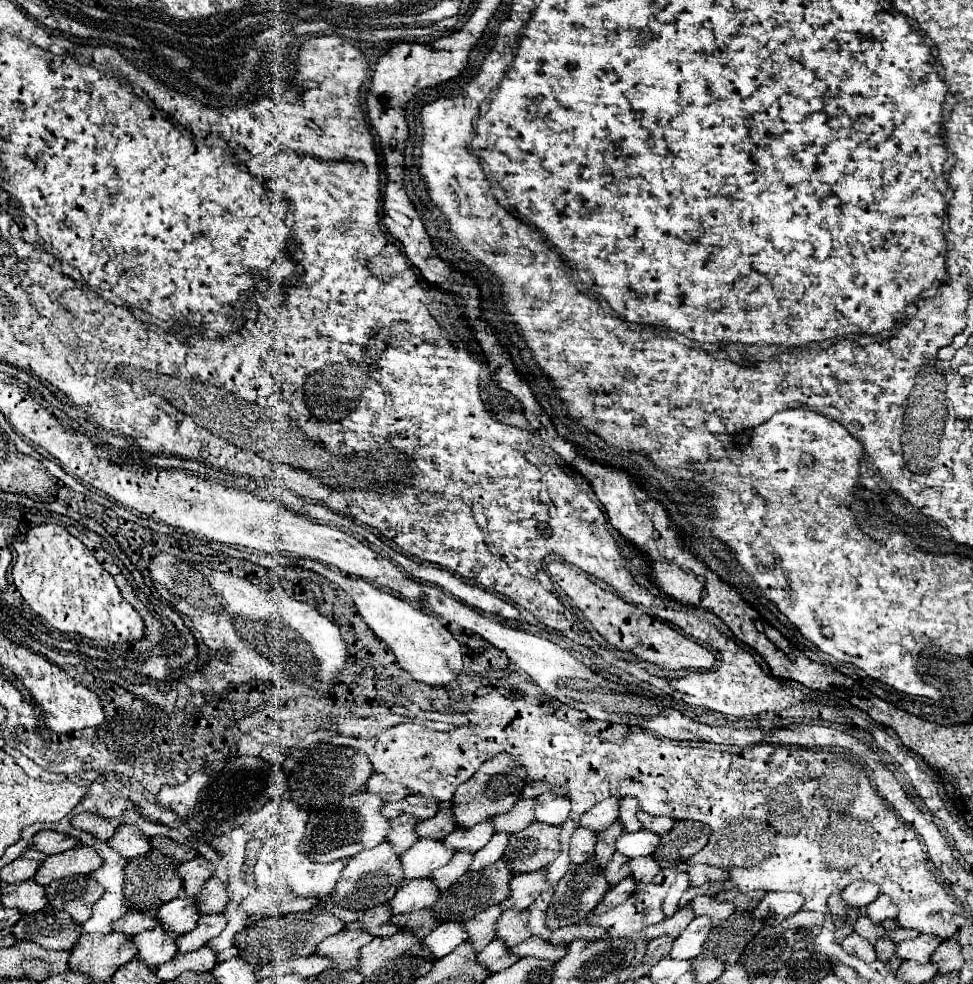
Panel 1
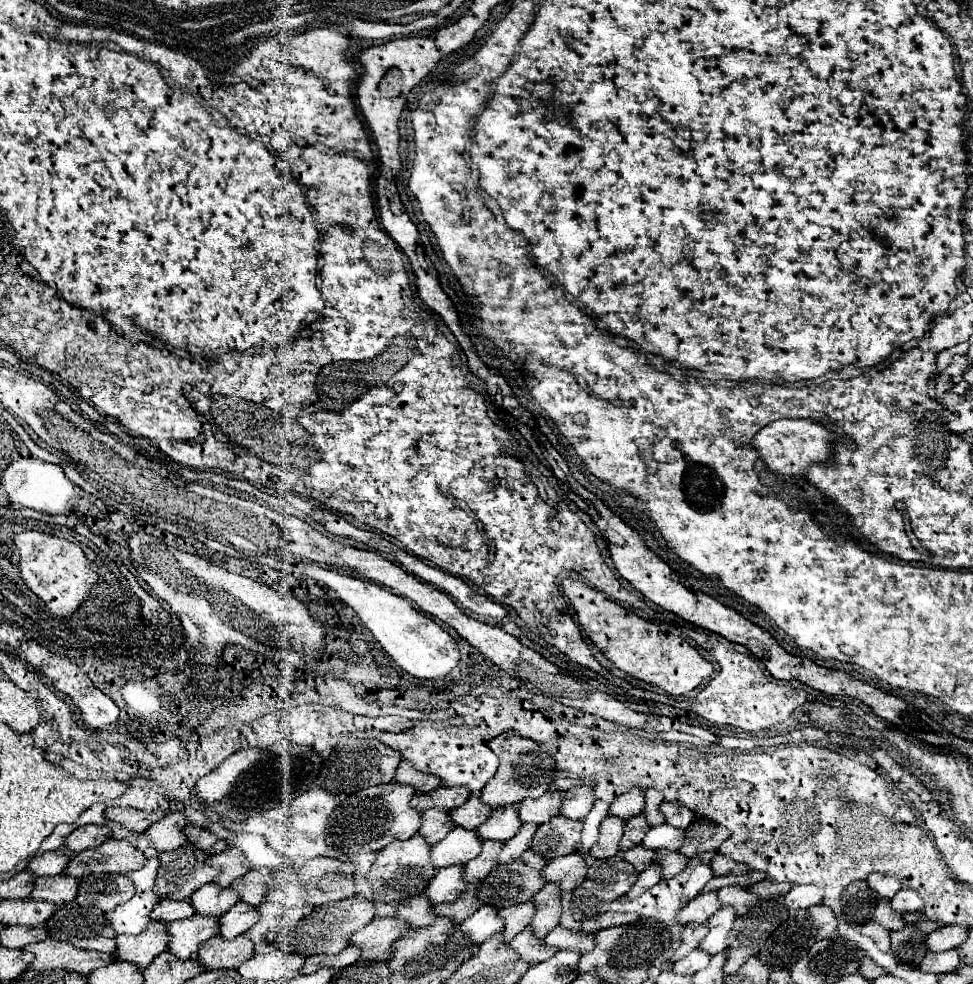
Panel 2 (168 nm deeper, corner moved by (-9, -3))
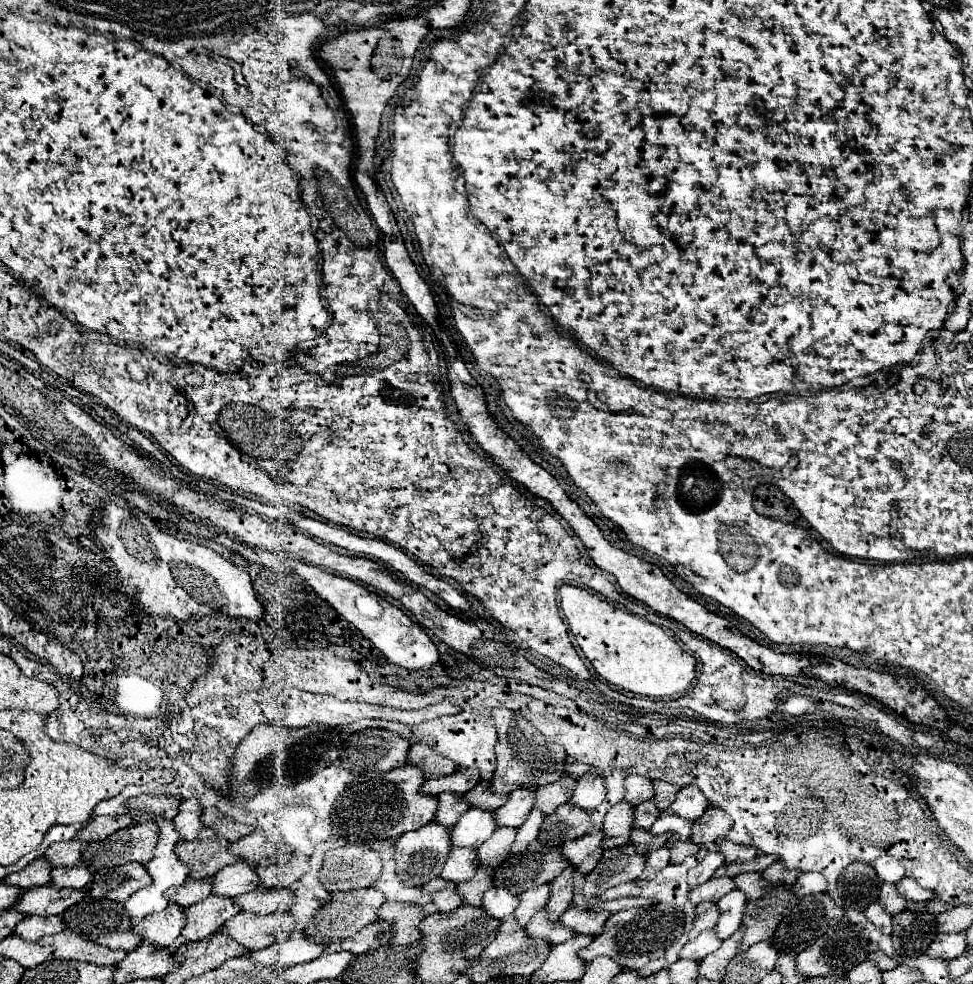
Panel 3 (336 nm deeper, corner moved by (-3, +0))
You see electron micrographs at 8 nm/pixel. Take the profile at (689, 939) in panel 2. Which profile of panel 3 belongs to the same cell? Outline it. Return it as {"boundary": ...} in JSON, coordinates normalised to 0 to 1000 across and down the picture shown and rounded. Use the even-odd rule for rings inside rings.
{"boundary":[[[733,918],[718,920],[714,926],[714,942],[708,946],[708,954],[714,954],[720,946],[731,944],[737,938],[737,930],[739,930],[737,920],[733,920]]]}

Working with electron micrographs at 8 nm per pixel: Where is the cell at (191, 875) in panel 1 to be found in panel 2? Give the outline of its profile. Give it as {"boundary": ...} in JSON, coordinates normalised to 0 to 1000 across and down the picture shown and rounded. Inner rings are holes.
{"boundary":[[[235,862],[217,870],[215,878],[223,878],[223,882],[227,882],[227,890],[219,894],[221,898],[227,898],[227,900],[237,900],[242,892],[248,892],[258,884],[256,874],[250,870],[246,862]]]}

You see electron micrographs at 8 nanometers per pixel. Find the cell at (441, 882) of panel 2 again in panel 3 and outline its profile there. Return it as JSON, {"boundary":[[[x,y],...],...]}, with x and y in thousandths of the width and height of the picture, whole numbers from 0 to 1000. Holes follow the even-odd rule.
{"boundary":[[[464,863],[453,891],[468,899],[482,895],[490,885],[490,867],[484,863]]]}

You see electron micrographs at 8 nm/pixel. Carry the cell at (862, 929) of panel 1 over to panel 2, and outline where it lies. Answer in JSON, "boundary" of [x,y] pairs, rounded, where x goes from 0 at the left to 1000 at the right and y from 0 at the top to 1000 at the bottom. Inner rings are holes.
{"boundary":[[[914,915],[903,917],[903,921],[899,923],[897,933],[899,933],[901,937],[905,937],[910,943],[916,943],[916,945],[926,945],[926,943],[930,941],[926,927],[920,927],[920,925],[916,923],[916,917],[914,917]]]}

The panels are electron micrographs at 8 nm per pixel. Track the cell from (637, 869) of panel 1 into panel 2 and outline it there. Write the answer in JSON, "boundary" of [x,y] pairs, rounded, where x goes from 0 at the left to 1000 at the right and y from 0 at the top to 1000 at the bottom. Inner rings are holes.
{"boundary":[[[675,864],[673,866],[673,876],[679,878],[681,882],[681,892],[692,892],[696,890],[708,876],[700,866],[690,866],[690,864]]]}

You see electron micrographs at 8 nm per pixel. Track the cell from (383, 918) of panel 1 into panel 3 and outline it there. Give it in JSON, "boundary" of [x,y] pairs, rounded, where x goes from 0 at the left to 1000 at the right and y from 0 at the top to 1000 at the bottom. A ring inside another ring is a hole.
{"boundary":[[[443,893],[441,897],[437,897],[439,908],[443,908],[443,922],[447,926],[466,926],[474,920],[474,912],[468,905],[468,899],[464,895],[455,895],[455,893]]]}

